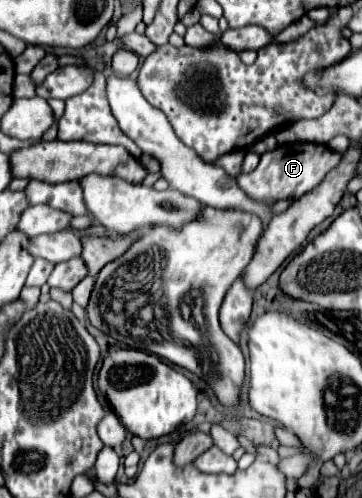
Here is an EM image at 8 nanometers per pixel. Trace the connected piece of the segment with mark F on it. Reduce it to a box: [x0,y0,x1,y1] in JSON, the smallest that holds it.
[238,144,340,205]

